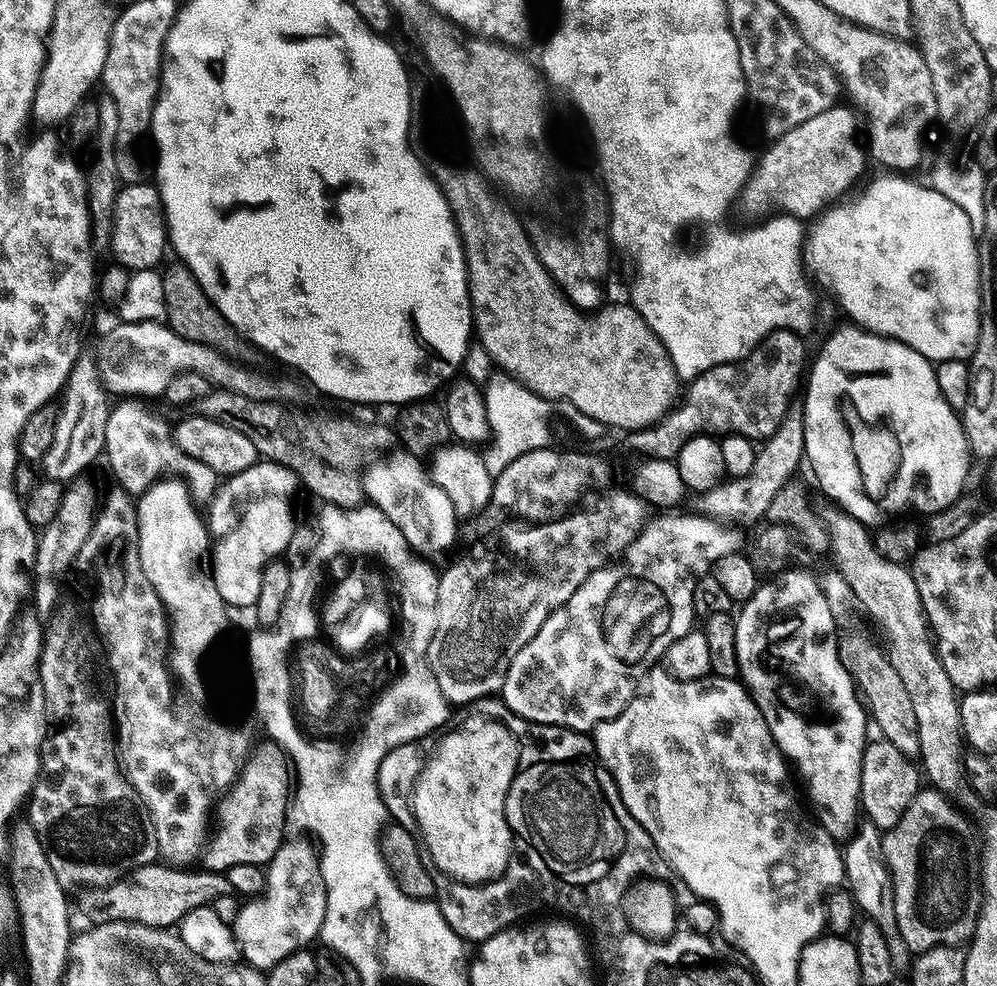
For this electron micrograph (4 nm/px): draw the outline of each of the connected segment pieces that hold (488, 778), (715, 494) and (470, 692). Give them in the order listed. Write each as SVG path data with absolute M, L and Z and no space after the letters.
M476 720L449 736L443 736L439 737L441 740L436 753L427 757L412 792L414 824L416 828L420 827L419 835L430 860L432 855L431 863L443 875L460 880L463 884L486 884L504 874L508 859L514 855L512 827L508 824L504 807L508 791L514 786L515 780L512 779L520 768L522 744L519 739L516 741L515 734L506 725L496 720Z
M796 398L787 408L775 434L769 436L757 449L753 469L746 475L725 479L719 486L697 493L693 511L712 520L739 527L754 524L760 518L762 520L768 513L774 495L793 479L797 473L796 468L803 463L804 442L804 404L801 399Z
M624 490L624 492L603 492L589 495L575 510L550 520L543 522L504 522L495 530L487 533L482 538L485 540L478 541L473 546L472 552L466 553L457 564L450 565L445 572L442 572L440 585L438 586L440 617L438 618L438 630L432 631L428 664L431 666L432 673L436 676L438 686L448 700L449 705L468 704L471 700L480 700L483 696L490 695L491 692L493 694L499 693L501 686L504 685L506 670L510 670L510 662L514 662L514 654L518 654L518 650L522 650L522 646L526 646L530 642L530 638L534 638L534 634L538 634L538 630L542 630L542 622L546 622L548 615L563 606L570 598L570 594L574 594L574 590L578 590L578 586L582 586L582 582L586 582L586 578L590 573L597 572L599 568L605 567L609 562L621 559L624 553L628 551L628 547L638 539L646 523L646 517L644 517L646 505L644 501L639 500L628 490Z

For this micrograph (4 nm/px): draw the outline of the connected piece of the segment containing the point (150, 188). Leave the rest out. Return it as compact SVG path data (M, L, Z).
M137 182L124 184L113 208L113 234L110 247L115 263L129 270L156 268L164 251L170 248L168 225L164 219L164 203L160 200L160 189L155 183Z

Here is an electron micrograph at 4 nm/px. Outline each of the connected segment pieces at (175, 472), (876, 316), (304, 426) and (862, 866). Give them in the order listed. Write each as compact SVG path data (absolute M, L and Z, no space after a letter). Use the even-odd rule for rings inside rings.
M124 398L111 405L109 418L106 419L103 455L108 456L108 464L116 475L115 483L129 494L139 494L157 480L169 476L183 480L193 497L211 497L218 487L218 473L210 470L206 462L198 462L198 458L190 458L190 454L180 449L173 425L168 425L144 404L147 403L140 398Z
M880 174L876 176L853 200L841 199L824 209L811 221L806 232L804 251L802 253L803 263L810 273L811 279L817 285L821 284L830 295L836 296L838 303L844 307L844 312L849 316L853 325L859 326L869 332L875 332L878 336L889 336L891 340L902 342L918 354L925 356L927 360L939 362L941 360L966 360L971 361L978 334L980 333L980 249L978 247L978 234L970 226L970 218L966 213L950 202L938 190L934 190L927 183L915 184L908 180L904 174Z
M225 388L210 390L201 400L196 401L194 408L199 415L214 422L222 422L222 426L230 426L230 430L238 430L238 434L246 434L246 438L254 442L257 453L265 461L286 466L297 476L299 483L303 487L305 484L320 502L336 504L339 508L354 508L365 503L364 473L377 457L387 453L393 447L391 444L394 444L394 432L391 427L367 428L356 420L319 420L316 416L296 412L300 410L295 407L246 398Z
M869 822L857 823L852 835L848 837L846 843L843 845L842 855L844 858L846 888L847 891L851 892L857 909L867 919L873 920L880 927L894 958L909 955L910 949L906 946L904 939L900 937L900 931L896 925L892 874L888 870L888 865L884 862L881 829L874 827Z

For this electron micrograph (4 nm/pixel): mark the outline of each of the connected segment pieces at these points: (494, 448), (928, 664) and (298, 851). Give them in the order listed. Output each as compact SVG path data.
M493 374L483 385L486 402L486 418L490 422L492 435L490 443L483 451L484 465L492 477L498 477L522 454L542 450L553 443L552 408L553 405L537 392L532 392L515 376Z
M843 510L837 513L837 516L829 515L826 520L830 556L836 559L836 568L841 578L848 583L849 590L856 595L857 602L880 623L881 630L888 635L888 661L906 685L914 706L914 718L918 718L918 760L923 775L931 787L948 792L955 786L956 779L962 776L960 702L958 689L950 682L950 674L946 674L934 647L934 637L928 626L916 580L905 565L887 560L876 549L873 533L865 525Z
M284 842L266 865L262 898L239 905L237 918L230 927L243 963L249 968L271 970L282 958L307 949L308 943L320 935L326 914L326 882L320 873L317 849L309 844Z

